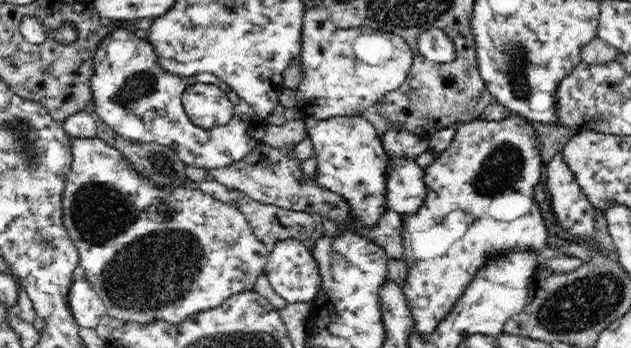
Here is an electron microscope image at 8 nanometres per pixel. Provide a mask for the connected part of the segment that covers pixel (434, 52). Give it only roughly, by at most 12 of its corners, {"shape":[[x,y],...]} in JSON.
{"shape":[[438,28],[420,32],[417,50],[434,63],[454,62],[451,37]]}

